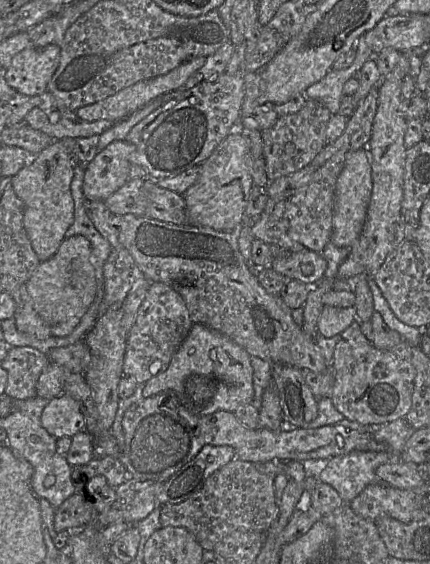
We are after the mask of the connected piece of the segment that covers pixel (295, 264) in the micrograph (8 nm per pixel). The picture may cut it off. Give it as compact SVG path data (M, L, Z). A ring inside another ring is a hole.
M304 248L280 259L274 259L270 268L284 276L285 279L295 279L308 286L313 286L324 278L327 262L321 253ZM302 264L313 265L313 273L305 275L301 269Z

